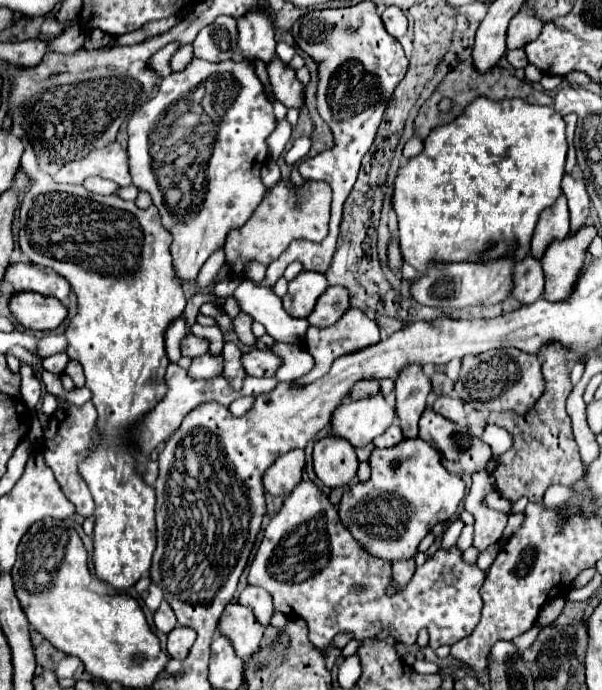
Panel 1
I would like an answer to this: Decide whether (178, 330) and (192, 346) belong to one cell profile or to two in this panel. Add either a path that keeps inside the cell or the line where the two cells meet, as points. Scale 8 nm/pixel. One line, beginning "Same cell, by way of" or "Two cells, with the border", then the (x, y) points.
Two cells, with the border (182, 356), (180, 346), (182, 344), (182, 340), (186, 338), (189, 331)

